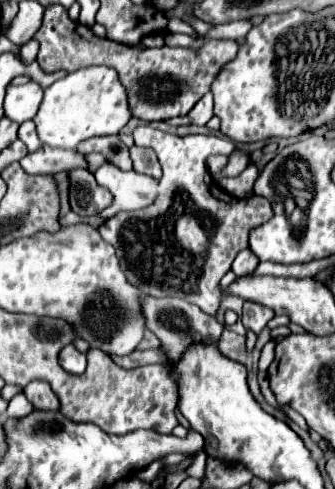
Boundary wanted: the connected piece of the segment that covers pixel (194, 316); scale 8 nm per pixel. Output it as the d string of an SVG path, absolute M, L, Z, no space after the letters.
M143 295L143 317L147 323L147 329L151 329L159 341L161 347L167 351L167 355L177 361L179 355L193 343L217 343L221 333L223 333L223 325L203 313L199 307L183 301L183 299L175 299L175 297L165 297L165 299L155 299L151 295Z

